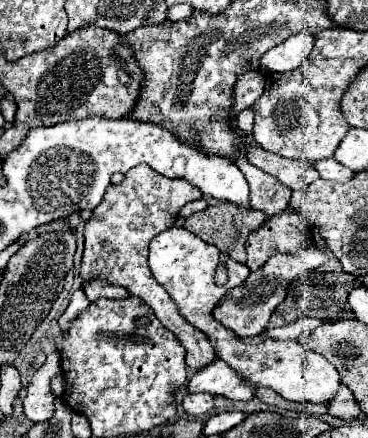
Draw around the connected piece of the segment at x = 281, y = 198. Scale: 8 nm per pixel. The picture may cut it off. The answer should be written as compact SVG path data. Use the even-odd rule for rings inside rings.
M243 148L237 150L235 164L239 166L239 170L245 174L247 182L249 182L251 208L263 210L267 214L267 218L271 218L273 214L277 214L277 212L281 212L289 206L291 190L287 186L283 186L277 178L273 178L267 172L251 166L247 162L247 156L245 156Z

